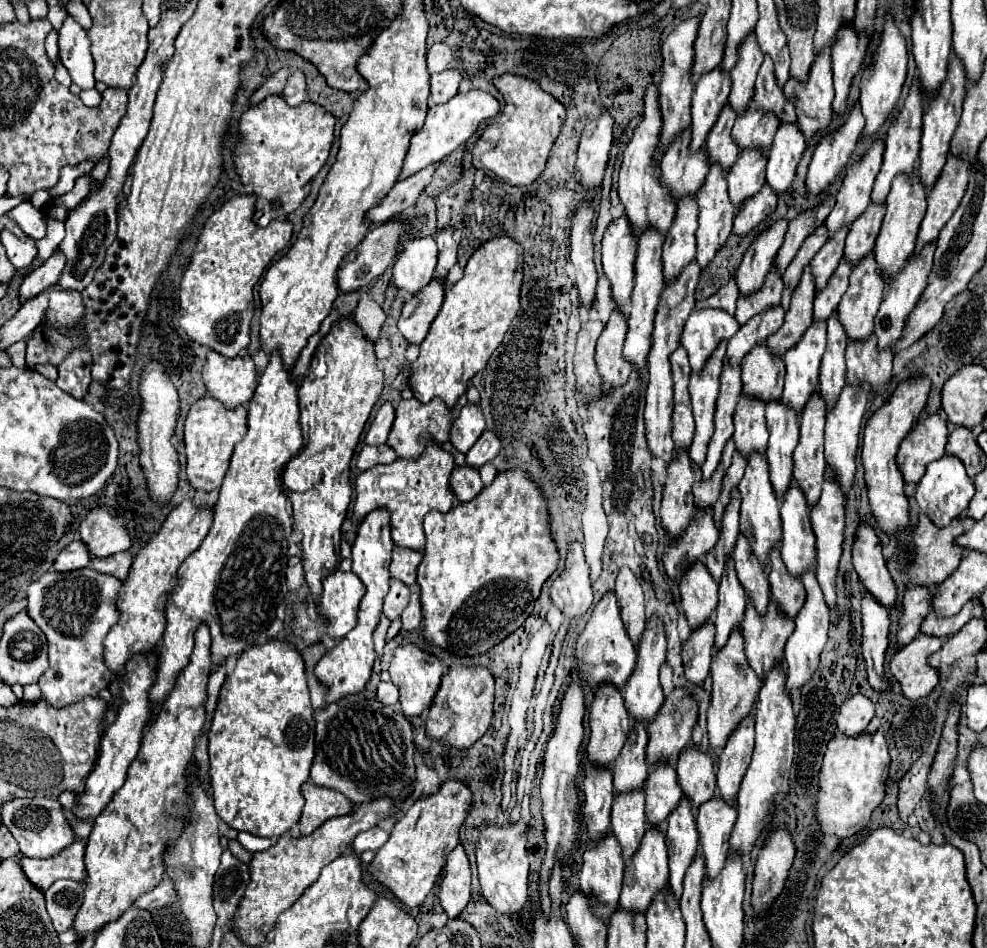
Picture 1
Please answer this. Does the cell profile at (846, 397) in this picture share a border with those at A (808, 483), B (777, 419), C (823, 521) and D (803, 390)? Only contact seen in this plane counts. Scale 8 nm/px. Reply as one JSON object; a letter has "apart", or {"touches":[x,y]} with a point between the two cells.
{"A":{"touches":[823,440]},"B":"apart","C":{"touches":[837,482]},"D":"apart"}

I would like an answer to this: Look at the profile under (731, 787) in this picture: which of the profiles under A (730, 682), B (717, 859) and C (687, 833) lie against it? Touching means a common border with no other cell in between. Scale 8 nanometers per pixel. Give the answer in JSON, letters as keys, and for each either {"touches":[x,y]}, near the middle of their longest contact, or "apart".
{"A":{"touches":[733,732]},"B":{"touches":[725,800]},"C":"apart"}

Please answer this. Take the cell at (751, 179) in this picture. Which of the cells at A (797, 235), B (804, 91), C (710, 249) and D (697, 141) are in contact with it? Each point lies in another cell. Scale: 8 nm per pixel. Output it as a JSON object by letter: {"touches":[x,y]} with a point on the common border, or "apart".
{"A":"apart","B":"apart","C":{"touches":[728,193]},"D":"apart"}

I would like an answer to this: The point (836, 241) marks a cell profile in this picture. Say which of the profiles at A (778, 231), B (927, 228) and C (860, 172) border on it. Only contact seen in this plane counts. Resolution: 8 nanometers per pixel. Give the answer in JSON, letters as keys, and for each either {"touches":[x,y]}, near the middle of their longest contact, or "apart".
{"A":"apart","B":"apart","C":{"touches":[837,230]}}

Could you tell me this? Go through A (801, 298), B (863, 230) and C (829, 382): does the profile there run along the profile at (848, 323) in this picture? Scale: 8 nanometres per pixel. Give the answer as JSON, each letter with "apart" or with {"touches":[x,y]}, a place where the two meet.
{"A":"apart","B":{"touches":[863,258]},"C":{"touches":[842,326]}}

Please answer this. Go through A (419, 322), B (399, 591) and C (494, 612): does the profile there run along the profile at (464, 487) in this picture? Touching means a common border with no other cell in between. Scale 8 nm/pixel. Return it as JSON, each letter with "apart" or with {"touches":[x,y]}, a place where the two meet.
{"A":"apart","B":"apart","C":{"touches":[471,498]}}

